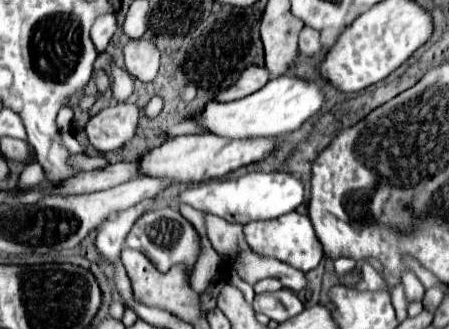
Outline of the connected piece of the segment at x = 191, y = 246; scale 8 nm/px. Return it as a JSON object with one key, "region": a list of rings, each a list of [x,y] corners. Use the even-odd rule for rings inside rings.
{"region":[[[153,209],[149,213],[143,213],[133,229],[127,235],[125,245],[129,249],[141,251],[161,273],[167,273],[173,265],[183,263],[187,267],[187,273],[191,273],[195,261],[197,261],[197,253],[201,253],[201,241],[197,241],[197,231],[193,229],[193,225],[189,225],[189,221],[185,221],[185,217],[181,217],[179,209]],[[155,225],[157,225],[157,233],[155,233]]]}

